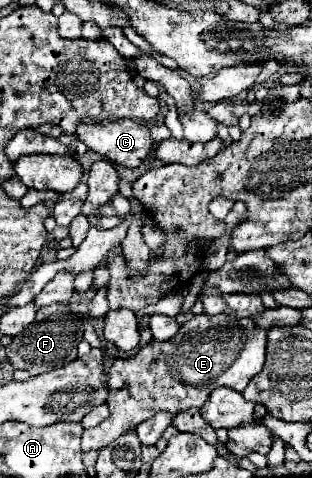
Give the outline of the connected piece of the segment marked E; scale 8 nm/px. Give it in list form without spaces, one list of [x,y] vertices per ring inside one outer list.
[[[199,314],[183,322],[171,340],[151,340],[137,352],[137,356],[129,360],[113,360],[111,368],[107,368],[111,414],[103,424],[83,432],[83,452],[105,448],[109,442],[137,428],[157,412],[177,414],[201,408],[209,398],[209,392],[219,386],[243,392],[249,380],[263,368],[265,344],[267,330],[227,326],[227,314]]]

